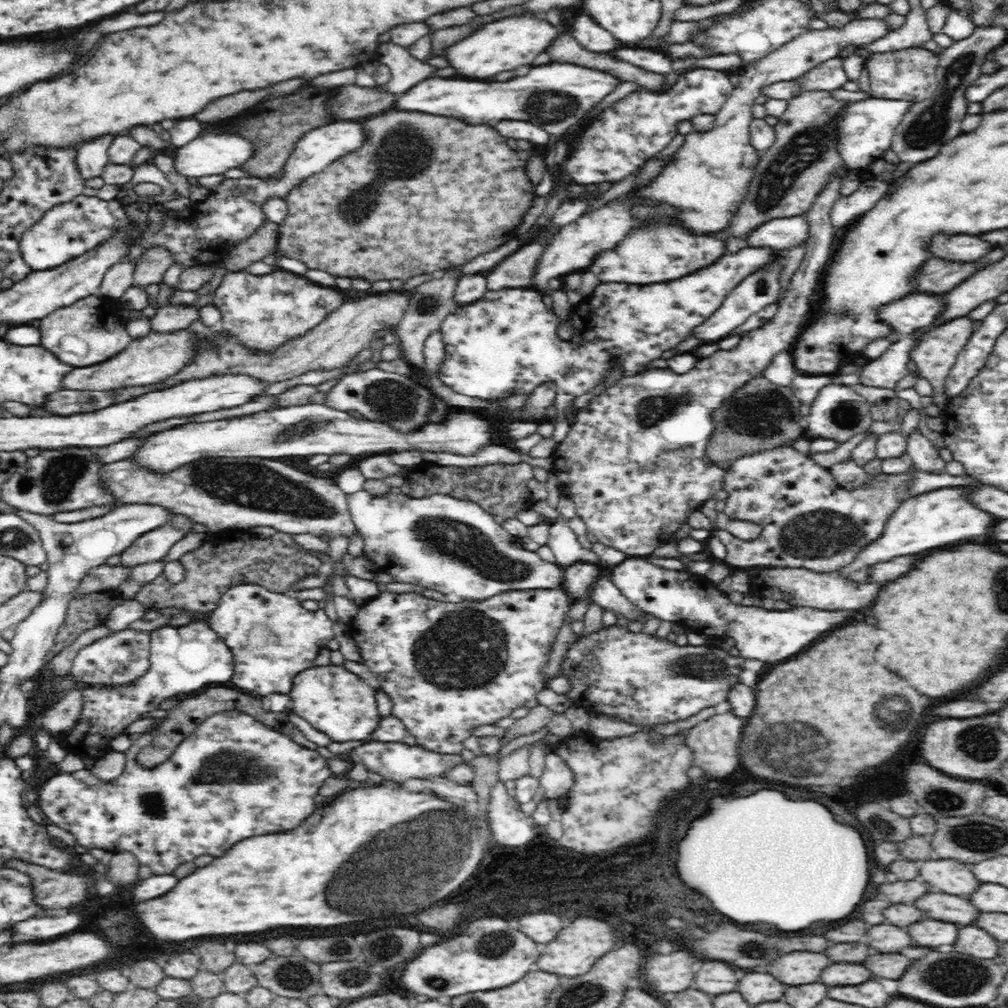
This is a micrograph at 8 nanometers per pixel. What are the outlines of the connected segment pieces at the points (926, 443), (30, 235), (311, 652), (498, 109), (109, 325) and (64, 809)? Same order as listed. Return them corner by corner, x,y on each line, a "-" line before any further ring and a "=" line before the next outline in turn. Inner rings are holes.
920,431
912,432
907,442
906,452
914,459
915,468
928,474
945,474
948,462
945,462
932,443
=
82,194
54,206
25,232
20,244
24,260
32,267
32,270
45,271
80,256
102,242
116,227
130,221
123,207
124,205
116,199
106,201
=
254,584
238,585
227,590
221,596
218,606
210,611
207,625
211,630
216,632
224,642
226,642
226,646
228,646
230,652
232,652
232,660
234,660
234,676
232,676
230,684
234,684
234,688
244,690
244,692
248,692
248,694
262,694
262,696
266,696
266,694
270,694
270,692
290,692
290,688
292,688
292,676
296,676
298,672
302,672
302,670
306,670
306,668
310,668
310,666
313,667
316,658
320,656
320,650
324,650
324,648
328,649
328,643
334,638
334,628
332,628
334,622
328,618
328,615
325,614
323,610
316,610
316,612
306,610
306,608
302,606
301,601
293,595
276,592
263,587
262,585
=
548,64
530,70
526,76
516,76
506,82
466,82
440,78
424,80
414,90
404,94
398,100
398,106
410,112
452,116
466,122
468,126
522,120
541,126
555,137
576,125
584,118
584,112
594,108
594,104
598,105
606,94
616,88
616,84
618,82
606,74
588,68
578,68
572,64
-
556,86
560,86
560,92
556,92
=
104,294
81,298
41,320
40,346
56,354
60,362
74,368
88,368
106,362
122,352
133,339
126,329
124,316
120,314
122,308
119,299
=
222,712
212,716
178,745
170,760
156,770
146,770
138,760
138,754
146,750
154,738
155,732
149,731
132,742
125,755
122,776
116,778
114,784
104,784
86,770
76,772
74,776
60,774
52,778
42,788
42,812
58,828
72,832
82,846
106,848
114,854
132,852
138,862
148,864
154,874
170,874
178,864
204,854
220,858
244,838
290,832
302,826
304,820
318,812
316,796
320,794
320,788
334,778
324,756
296,744
290,736
244,712

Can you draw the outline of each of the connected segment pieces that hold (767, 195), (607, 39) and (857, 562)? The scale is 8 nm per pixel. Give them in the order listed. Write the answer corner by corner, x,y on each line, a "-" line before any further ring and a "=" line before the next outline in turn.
808,90
788,101
788,108
777,118
778,122
773,126
774,140
761,152
744,200
738,204
737,210
730,218
729,226
724,231
716,233
720,239
726,240
726,236
744,238
747,232
772,219
805,216
818,200
818,196
821,196
834,180
842,180
851,170
849,162
840,152
840,128
837,121
849,110
850,105
855,103
854,100
836,98
832,91
=
592,16
576,18
574,34
580,40
580,44
584,48
590,48
592,52
612,52
620,46
618,40
608,30
604,30
600,24
596,24
=
952,486
940,488
934,492
926,492
901,501
888,516
888,520
882,528
882,534
858,549
848,564
840,566
838,576
842,580
854,582
854,584
870,584
872,572
876,570
878,564
886,564
904,554
918,554
918,552
924,552
930,548
938,548
938,546
950,544
950,542
960,542
960,540
972,538
976,534
982,534
990,526
992,518
986,516
984,512
978,512
976,508
970,508
968,504
962,504
962,500
958,500
961,498
960,489

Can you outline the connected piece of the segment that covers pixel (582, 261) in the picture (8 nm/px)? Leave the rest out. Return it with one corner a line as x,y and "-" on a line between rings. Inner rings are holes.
614,201
590,214
580,216
576,222
561,228
560,232
552,238
552,242
538,256
538,262
536,262
534,274
532,274
532,286
542,292
548,292
550,280
560,278
564,274
572,274
576,268
586,268
588,264
592,264
594,256
600,250
606,250
606,248
610,248
610,244
616,244
618,240
622,240
625,232
633,227
633,222
627,212
630,207
632,205

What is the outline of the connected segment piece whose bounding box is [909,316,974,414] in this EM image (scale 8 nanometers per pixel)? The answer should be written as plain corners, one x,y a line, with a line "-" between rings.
966,316
954,317
942,323
936,322
924,329
920,334
917,334
917,338
909,350
911,360
914,360
919,368
918,376
926,378
932,385
934,406
939,406
942,414
944,414
948,402
945,394
944,380
950,370
952,370
958,354
962,352
973,332
972,320

